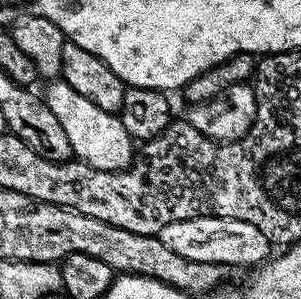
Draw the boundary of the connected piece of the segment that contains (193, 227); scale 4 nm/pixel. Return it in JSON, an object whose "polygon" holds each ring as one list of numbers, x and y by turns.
{"polygon":[[196,216,190,220,171,222,163,226,159,235,163,246,175,250,175,254,181,255,182,258,191,258,191,262,260,266,271,256,269,239,267,234,263,234,263,230,259,230,259,226,251,226,251,222,239,222,231,218]]}

